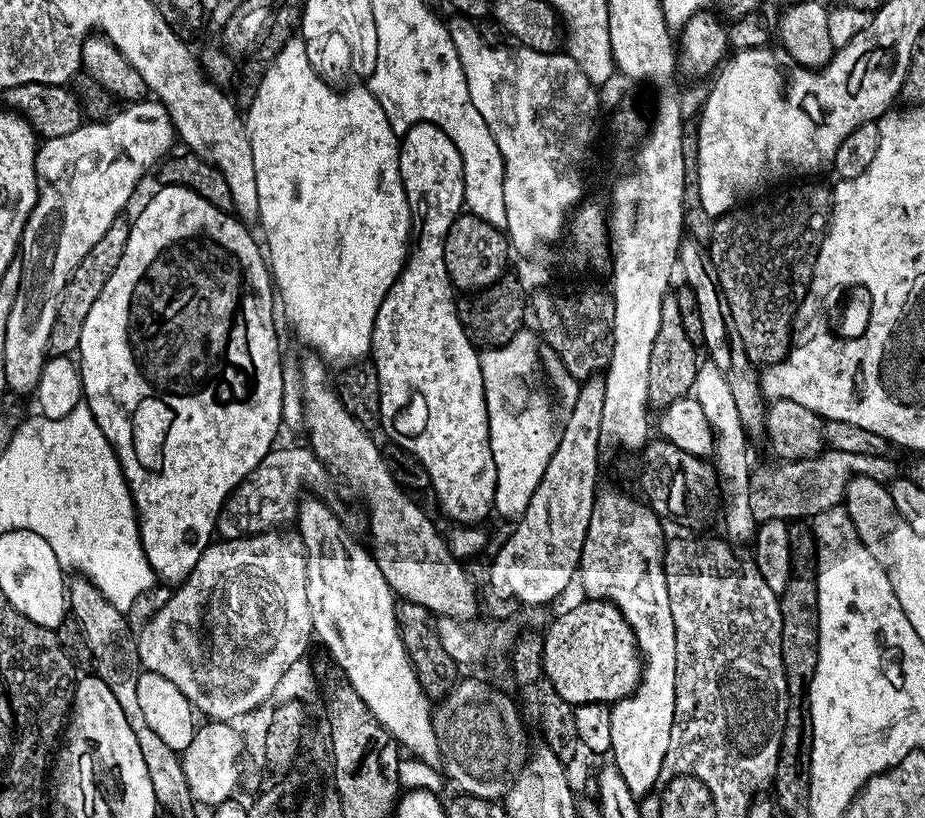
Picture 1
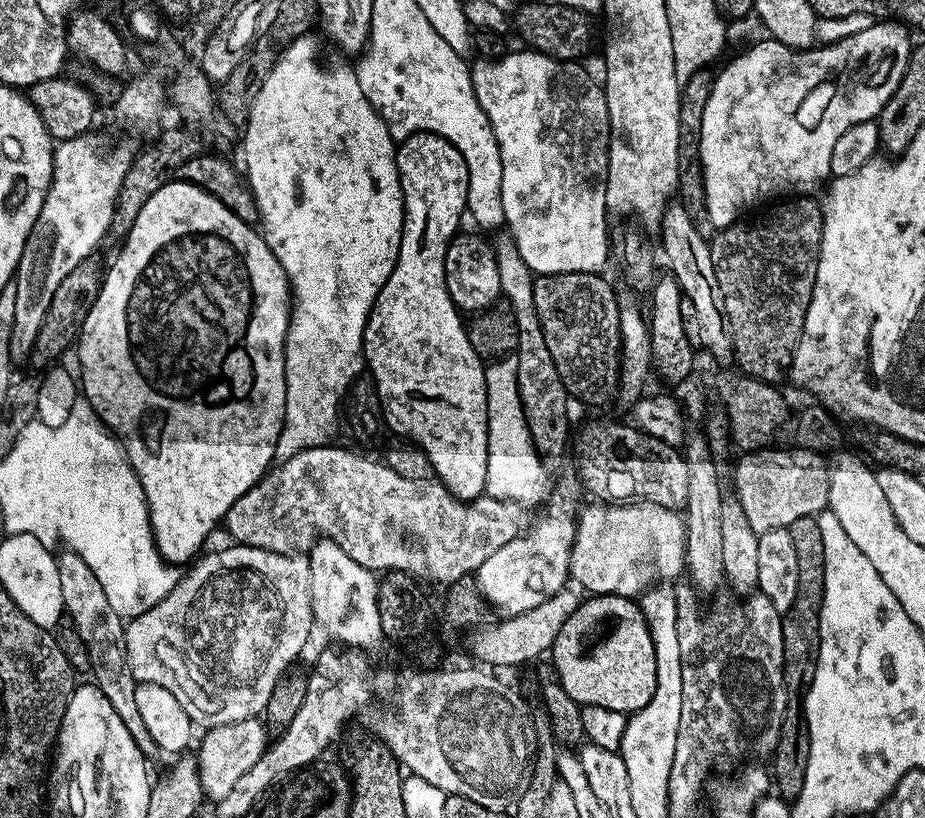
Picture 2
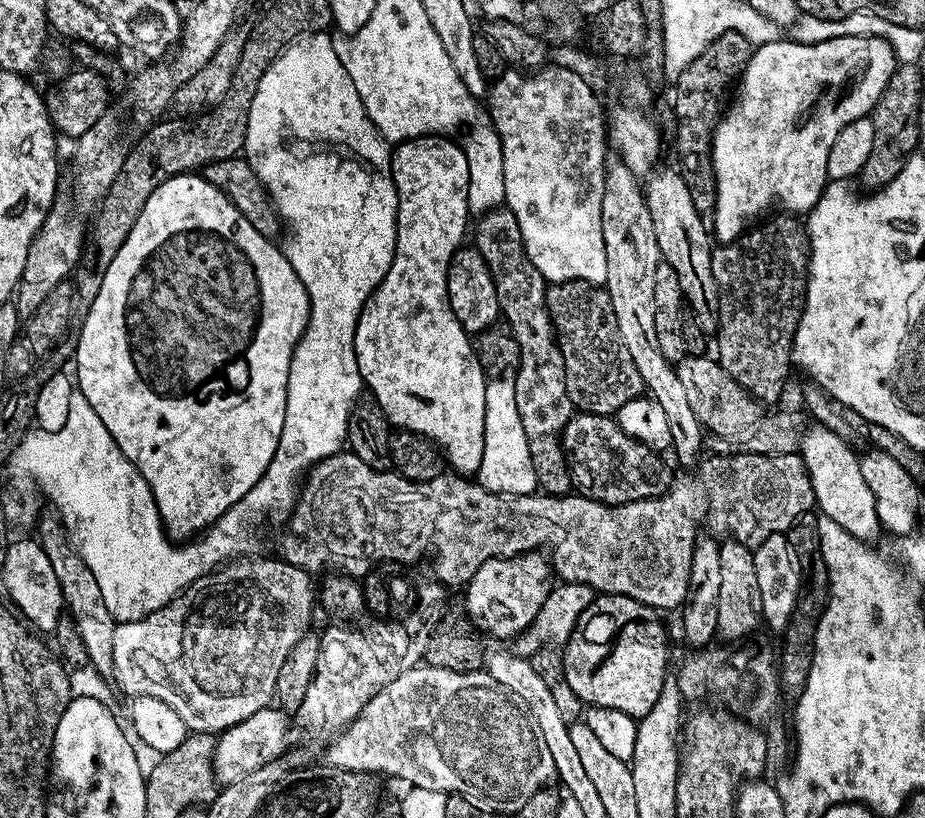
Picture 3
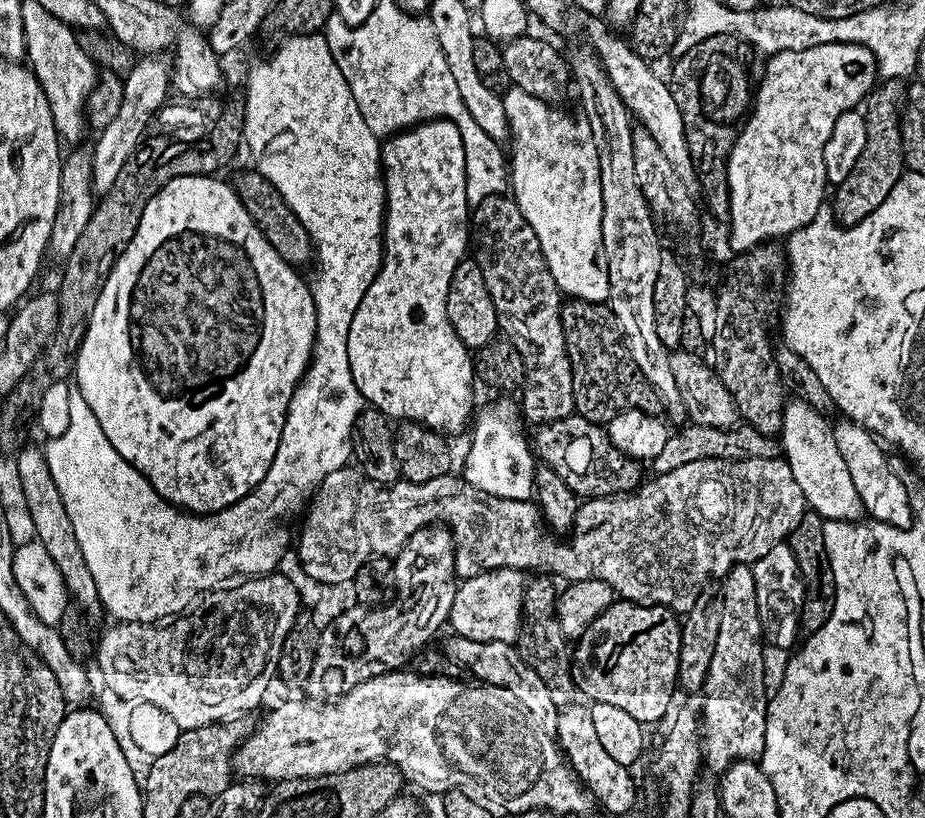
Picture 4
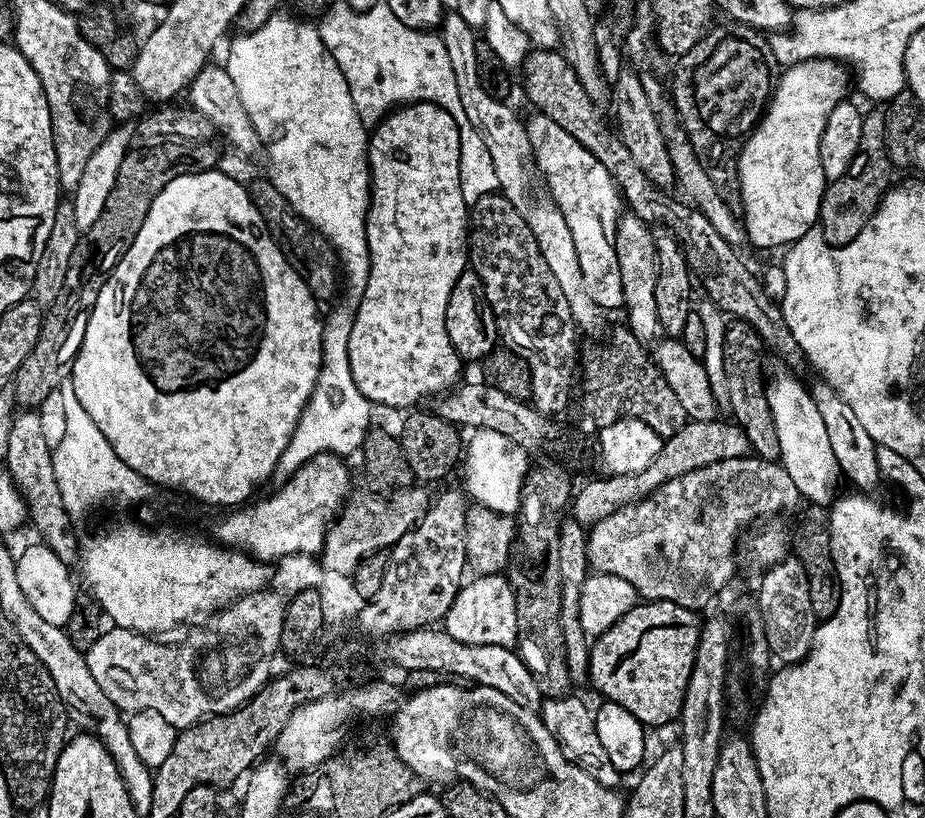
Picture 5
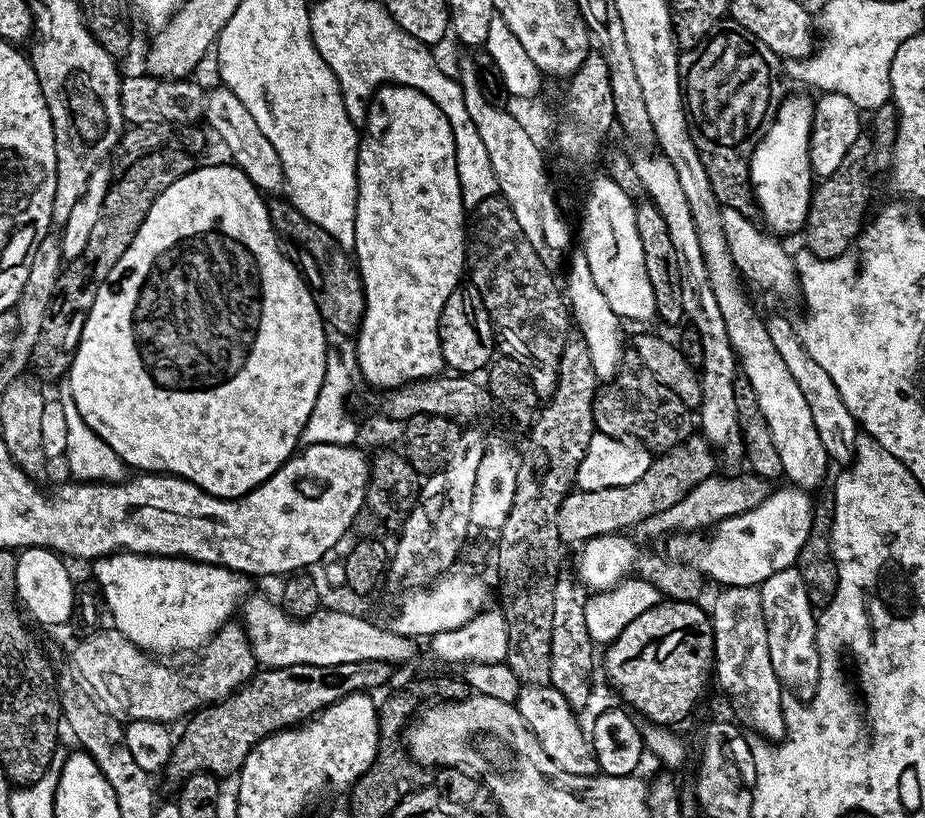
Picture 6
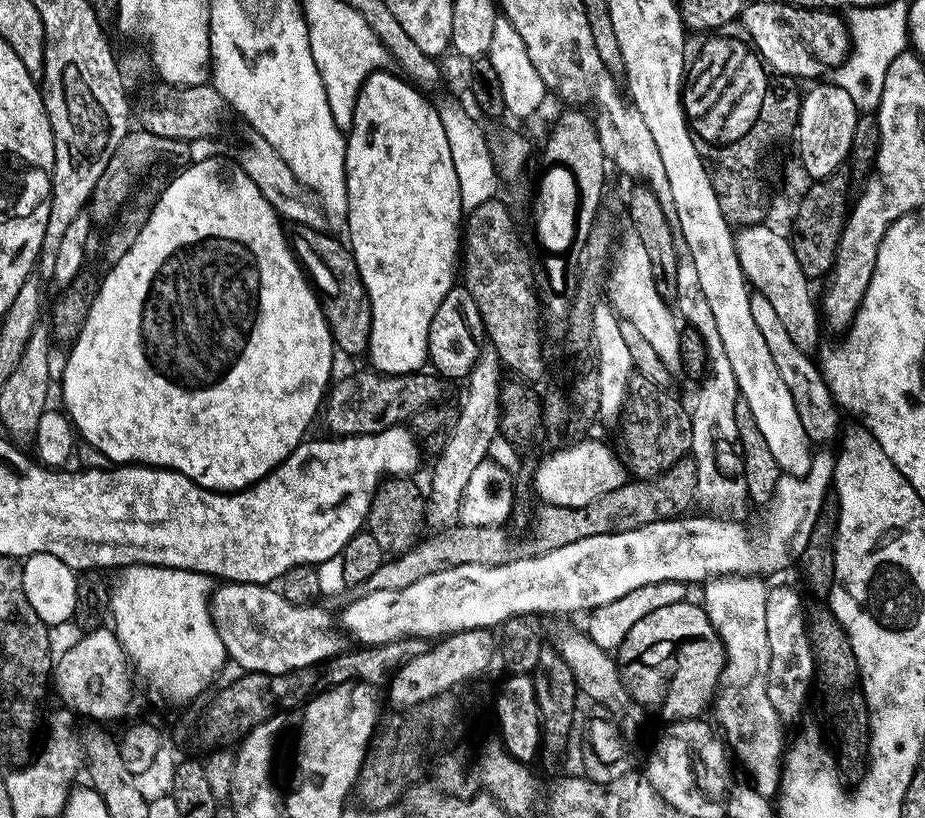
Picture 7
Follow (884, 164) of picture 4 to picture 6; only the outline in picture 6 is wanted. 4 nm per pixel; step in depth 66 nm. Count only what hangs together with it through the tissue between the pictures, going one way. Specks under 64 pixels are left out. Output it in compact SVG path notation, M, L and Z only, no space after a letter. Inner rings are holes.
M861 134L850 146L844 159L844 167L834 174L823 177L812 193L812 201L808 207L808 218L802 228L802 236L808 239L807 251L820 260L833 260L845 255L848 247L857 243L868 212L868 199L872 196L872 184L868 181L868 172L864 163L868 155L874 152L874 141L871 135Z

